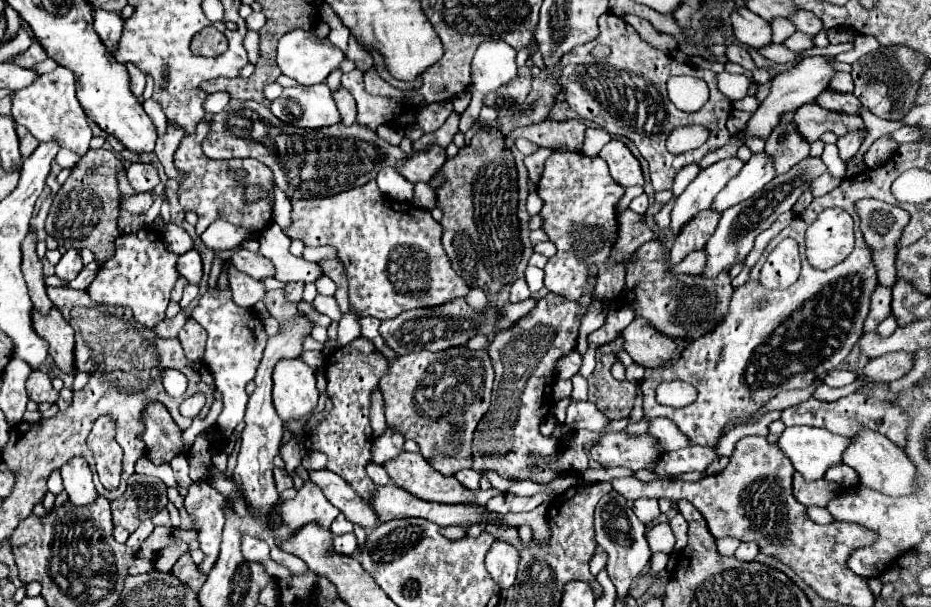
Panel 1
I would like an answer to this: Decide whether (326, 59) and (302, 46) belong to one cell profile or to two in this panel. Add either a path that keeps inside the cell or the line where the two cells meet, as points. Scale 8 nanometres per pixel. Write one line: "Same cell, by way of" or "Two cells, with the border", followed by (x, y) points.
Same cell, by way of (314, 54)

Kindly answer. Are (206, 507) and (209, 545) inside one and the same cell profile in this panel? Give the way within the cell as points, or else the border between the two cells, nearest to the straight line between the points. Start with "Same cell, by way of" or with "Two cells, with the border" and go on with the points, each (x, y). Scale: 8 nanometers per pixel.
Same cell, by way of (213, 540)

